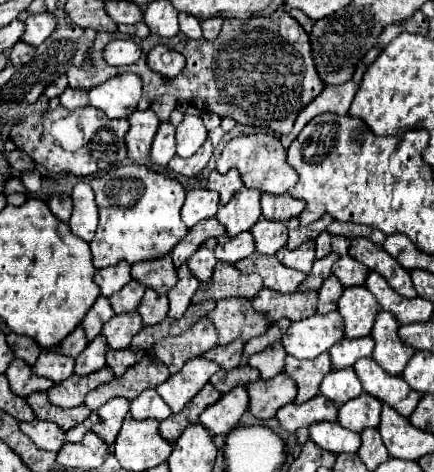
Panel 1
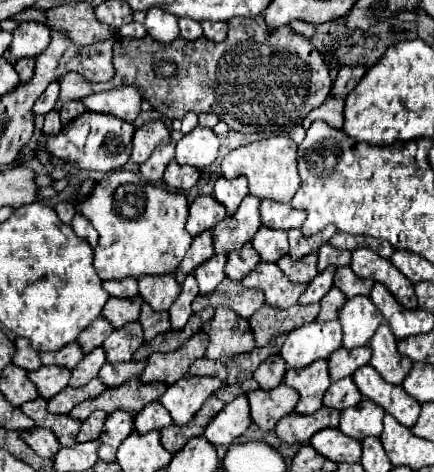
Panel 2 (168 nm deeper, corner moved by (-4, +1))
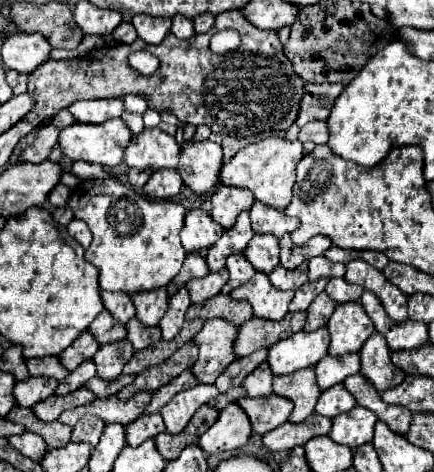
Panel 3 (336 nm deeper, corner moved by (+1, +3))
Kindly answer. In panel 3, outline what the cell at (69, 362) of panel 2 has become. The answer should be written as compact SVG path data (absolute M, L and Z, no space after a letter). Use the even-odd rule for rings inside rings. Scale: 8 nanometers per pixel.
M43 356L43 358L31 358L27 360L27 368L31 376L49 376L55 380L63 380L69 370L63 368L59 356Z

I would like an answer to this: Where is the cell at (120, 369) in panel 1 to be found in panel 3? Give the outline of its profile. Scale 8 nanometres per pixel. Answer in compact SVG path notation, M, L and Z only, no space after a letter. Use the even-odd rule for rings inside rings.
M93 376L85 386L89 390L93 390L97 398L107 398L107 396L117 394L123 388L123 382L119 378L117 380L103 380L101 376Z

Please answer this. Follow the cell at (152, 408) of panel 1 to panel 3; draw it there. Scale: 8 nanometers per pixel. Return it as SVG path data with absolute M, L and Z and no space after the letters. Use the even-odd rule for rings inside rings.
M159 412L143 414L143 416L139 416L135 422L131 422L127 426L127 444L137 446L147 438L155 438L163 430L165 430L165 424L163 424L163 418L161 418Z

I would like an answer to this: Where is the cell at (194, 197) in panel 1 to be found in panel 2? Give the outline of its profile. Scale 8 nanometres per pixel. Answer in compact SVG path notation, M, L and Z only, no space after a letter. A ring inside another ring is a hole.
M198 196L190 204L190 216L186 222L186 230L190 232L192 238L196 238L198 234L212 230L216 222L224 220L224 216L226 216L226 210L220 202L216 202L212 196Z

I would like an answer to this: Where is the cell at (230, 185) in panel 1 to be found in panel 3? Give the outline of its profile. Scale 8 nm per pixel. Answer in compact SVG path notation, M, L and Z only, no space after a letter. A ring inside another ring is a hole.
M219 184L217 192L211 196L211 216L223 228L231 228L231 224L235 224L235 218L239 216L239 212L249 210L253 200L255 198L251 196L251 192L247 192L247 188Z

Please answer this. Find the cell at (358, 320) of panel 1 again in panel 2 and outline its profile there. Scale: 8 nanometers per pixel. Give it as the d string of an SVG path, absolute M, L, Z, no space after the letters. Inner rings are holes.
M356 296L346 300L346 304L338 314L338 320L344 332L342 346L348 350L366 346L374 336L376 328L382 324L380 312L376 310L376 306L368 296Z

